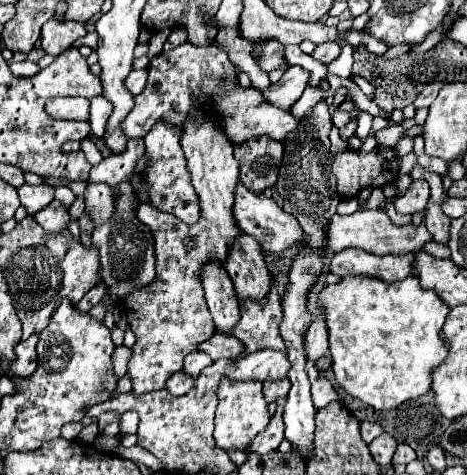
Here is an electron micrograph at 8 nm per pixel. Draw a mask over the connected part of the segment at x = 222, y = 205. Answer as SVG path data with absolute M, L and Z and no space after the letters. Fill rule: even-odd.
M190 111L180 143L186 155L192 187L200 201L200 219L198 223L188 225L168 213L158 213L158 209L148 203L138 205L136 217L151 229L154 237L156 279L132 291L132 295L120 305L136 335L128 373L132 377L132 391L138 395L162 389L166 379L182 369L184 357L196 351L200 343L208 341L216 331L204 299L200 275L210 261L224 265L232 243L242 233L232 215L234 191L238 185L238 161L232 155L234 145L214 121L208 121L208 117L198 111ZM184 241L194 243L192 249L188 249Z

